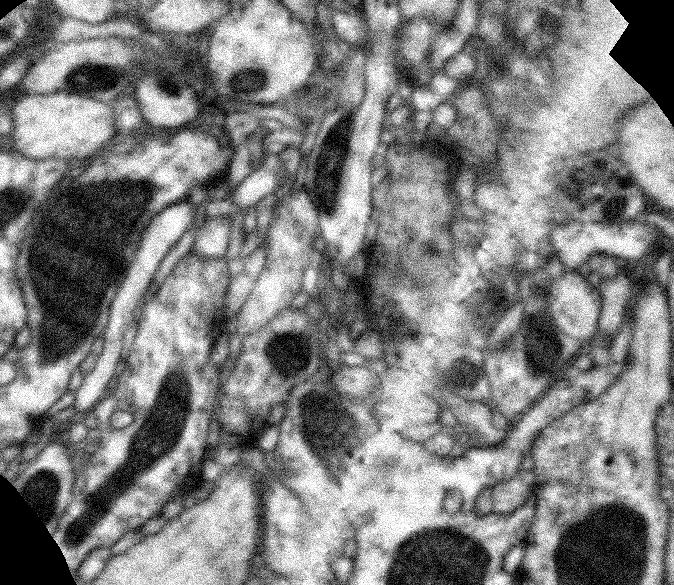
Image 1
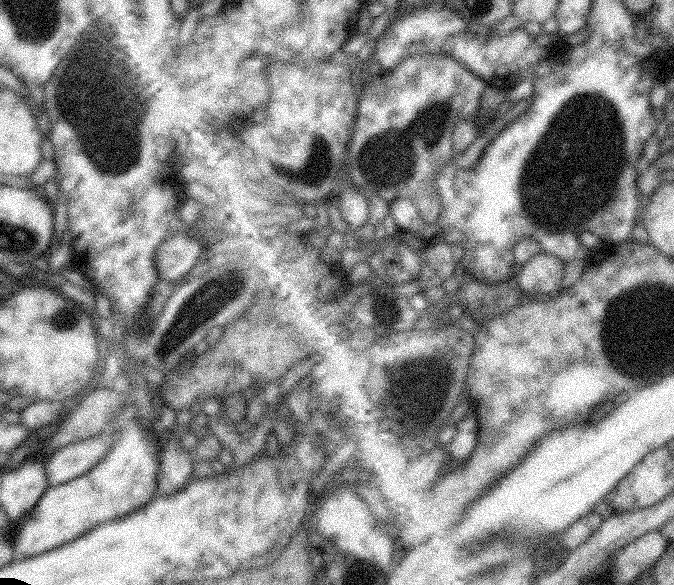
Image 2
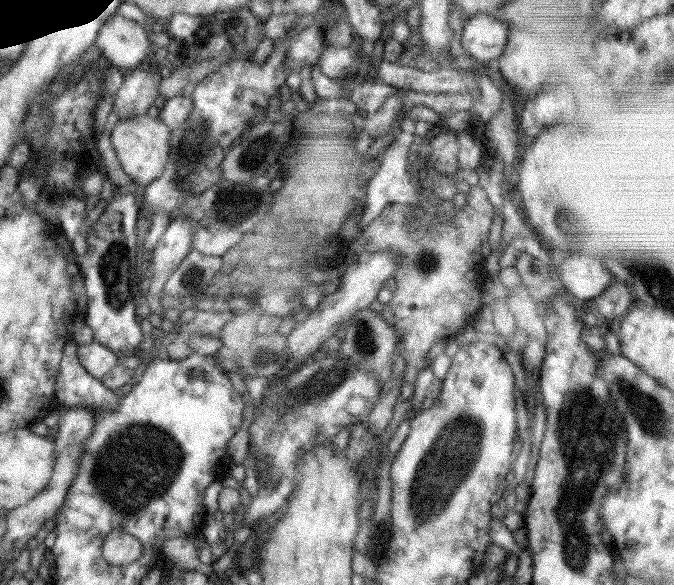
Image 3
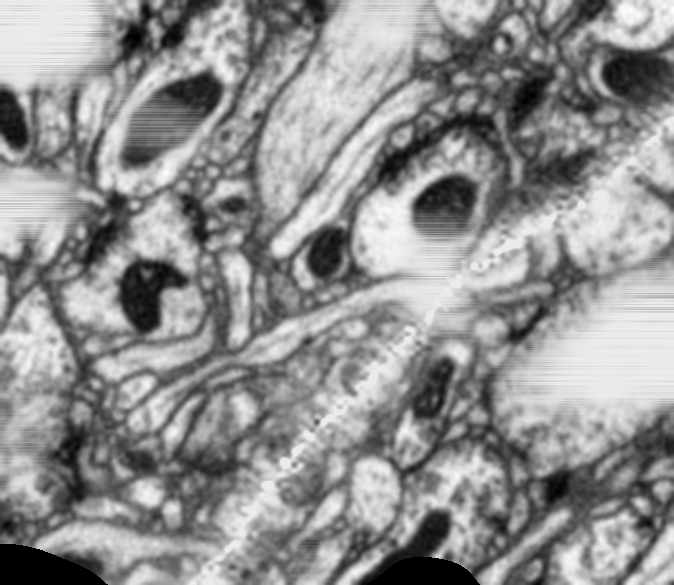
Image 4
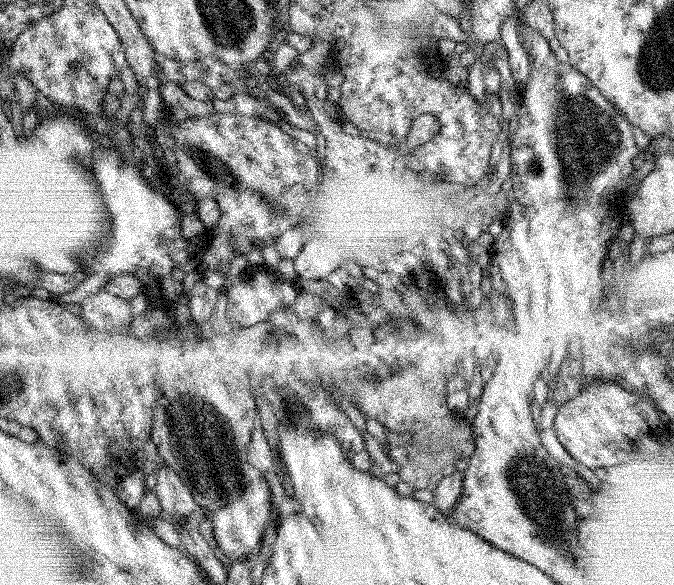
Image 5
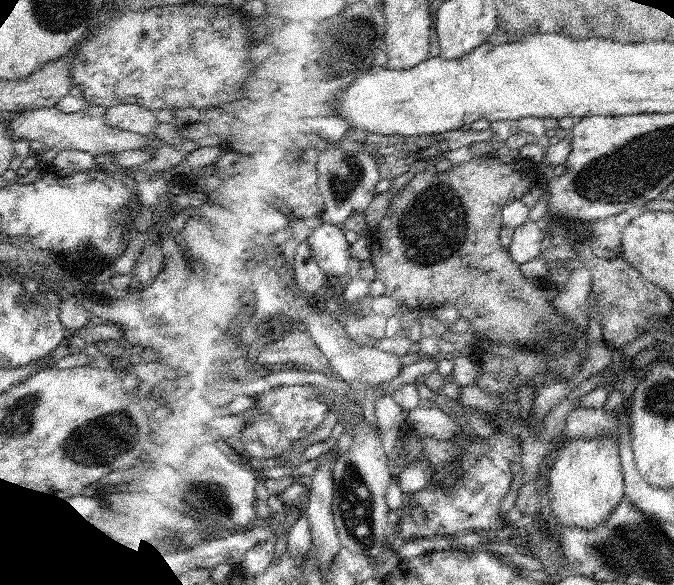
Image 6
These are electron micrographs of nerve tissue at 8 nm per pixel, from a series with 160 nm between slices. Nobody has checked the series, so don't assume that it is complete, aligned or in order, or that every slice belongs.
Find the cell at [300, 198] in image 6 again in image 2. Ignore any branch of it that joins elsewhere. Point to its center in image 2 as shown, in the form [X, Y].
[397, 264]

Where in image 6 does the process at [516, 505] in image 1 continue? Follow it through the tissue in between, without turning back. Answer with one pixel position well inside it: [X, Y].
[136, 118]

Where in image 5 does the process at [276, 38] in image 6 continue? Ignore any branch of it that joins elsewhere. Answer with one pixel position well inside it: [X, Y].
[176, 503]

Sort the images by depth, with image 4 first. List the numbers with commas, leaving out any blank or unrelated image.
4, 3, 1, 2, 5, 6

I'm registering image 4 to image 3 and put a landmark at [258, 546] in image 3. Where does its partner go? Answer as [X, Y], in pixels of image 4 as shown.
[398, 90]

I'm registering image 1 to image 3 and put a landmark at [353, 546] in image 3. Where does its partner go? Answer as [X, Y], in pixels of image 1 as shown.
[201, 481]

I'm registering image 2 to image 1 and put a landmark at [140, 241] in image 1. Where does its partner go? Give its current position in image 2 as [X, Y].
[148, 128]

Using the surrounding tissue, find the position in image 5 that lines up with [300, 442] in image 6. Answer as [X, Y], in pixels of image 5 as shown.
[415, 95]

